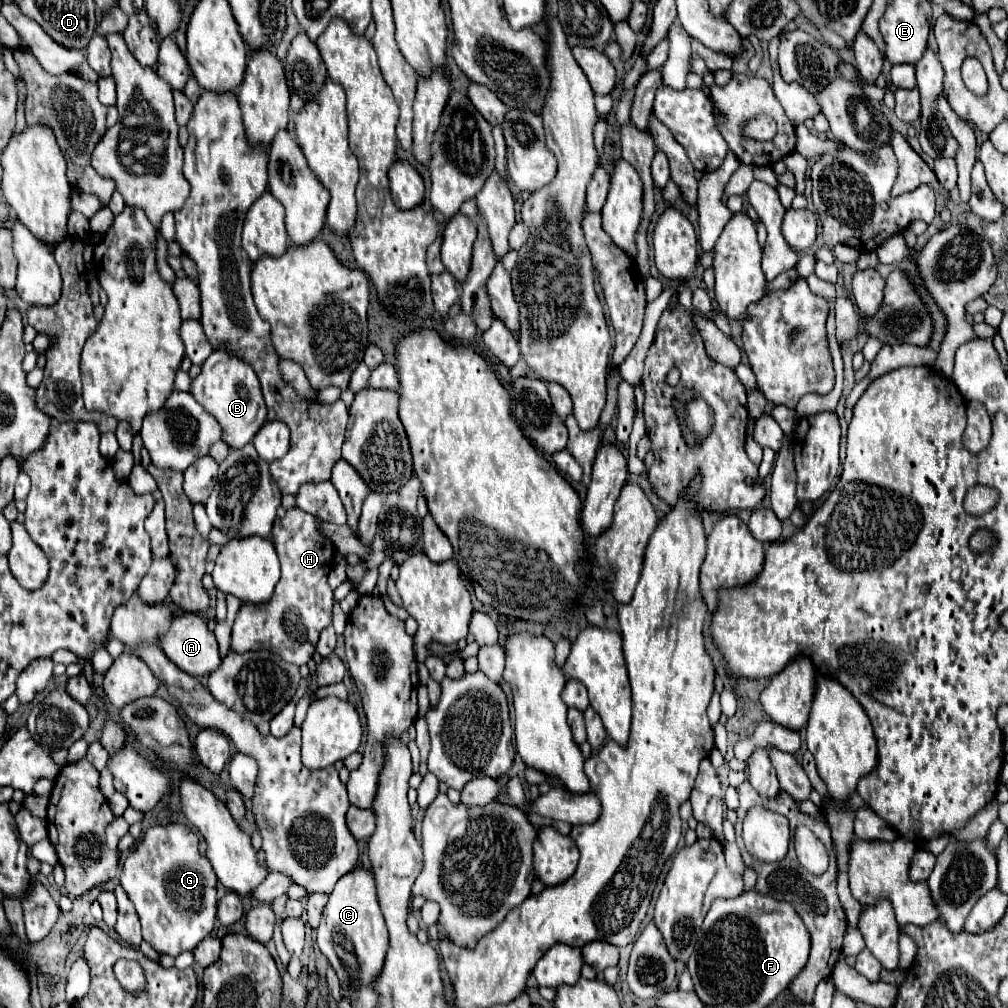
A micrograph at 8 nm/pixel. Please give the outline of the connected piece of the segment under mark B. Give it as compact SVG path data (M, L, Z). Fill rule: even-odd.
M216 349L204 361L200 375L190 385L190 393L222 425L222 429L226 431L224 441L232 449L244 447L246 443L250 443L252 437L256 435L256 431L266 421L266 405L264 405L258 375L254 373L254 369L246 361L238 359L236 355L230 355L228 351Z

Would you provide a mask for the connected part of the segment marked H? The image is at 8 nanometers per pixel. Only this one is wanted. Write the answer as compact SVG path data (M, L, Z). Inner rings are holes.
M290 507L284 519L276 519L272 527L272 541L282 563L282 577L264 605L242 603L232 625L232 649L236 653L268 649L294 665L306 665L320 637L320 631L332 625L334 593L328 585L328 573L334 565L336 547L320 531L322 519Z

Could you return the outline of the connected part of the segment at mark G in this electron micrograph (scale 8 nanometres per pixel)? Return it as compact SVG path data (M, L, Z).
M154 825L122 863L120 885L140 917L144 941L164 955L192 951L216 923L218 879L210 861L200 855L198 843L196 833L186 825Z

